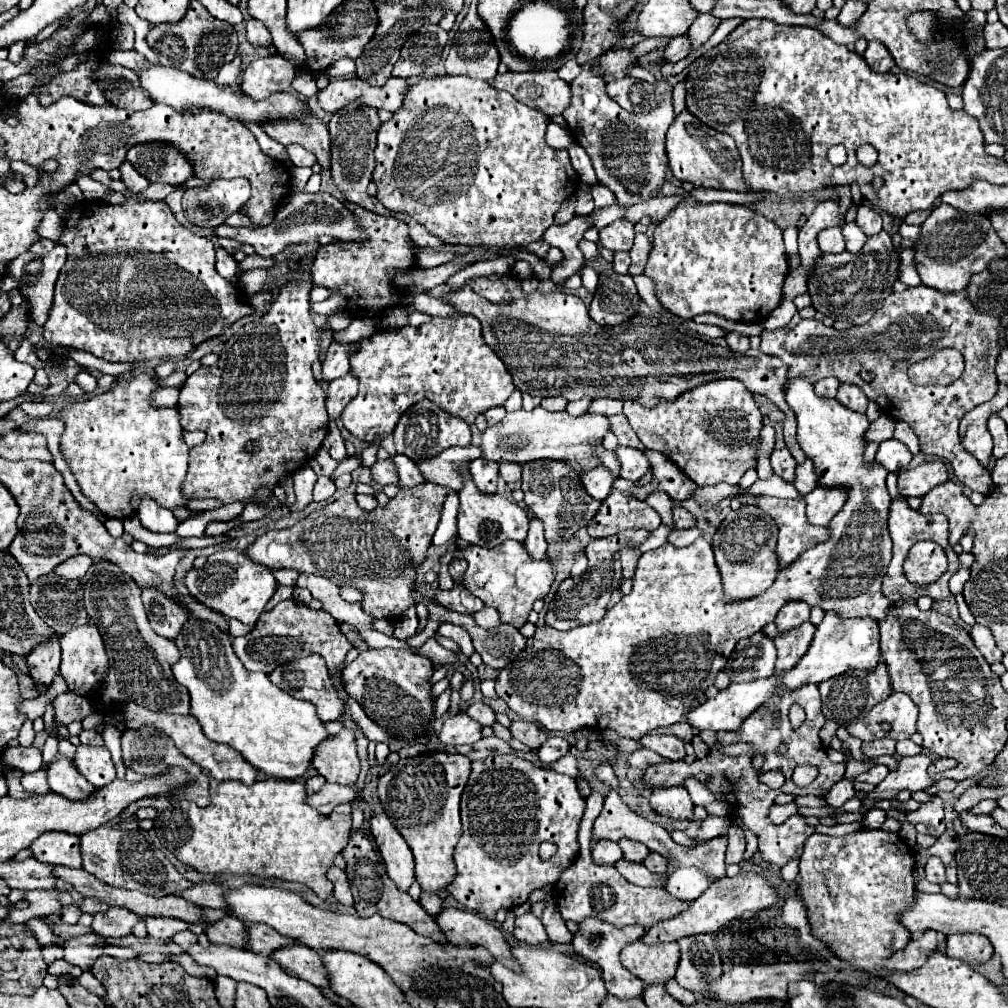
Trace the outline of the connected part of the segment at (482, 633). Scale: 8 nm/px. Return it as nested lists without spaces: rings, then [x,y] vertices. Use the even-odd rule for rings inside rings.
[[[429,601],[429,603],[427,603],[427,609],[429,609],[429,621],[427,621],[426,627],[420,633],[405,640],[411,647],[418,648],[422,646],[429,638],[437,633],[437,629],[439,629],[441,623],[455,623],[455,625],[461,625],[461,627],[471,635],[475,651],[483,657],[483,663],[485,663],[487,667],[491,667],[491,669],[503,669],[507,663],[511,663],[511,661],[525,649],[525,637],[523,637],[515,627],[509,627],[509,625],[503,625],[503,623],[501,623],[501,625],[495,627],[495,629],[483,629],[483,627],[479,627],[479,625],[473,621],[471,615],[461,615],[461,613],[449,611],[449,609],[441,607],[441,605],[435,603],[435,601]]]

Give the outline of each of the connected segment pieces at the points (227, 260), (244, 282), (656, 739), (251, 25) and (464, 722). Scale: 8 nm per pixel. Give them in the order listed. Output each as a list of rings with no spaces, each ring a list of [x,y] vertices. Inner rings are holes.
[[[215,245],[215,255],[217,255],[217,271],[221,277],[225,279],[239,279],[241,271],[237,269],[237,261],[221,247],[221,245]]]
[[[254,269],[251,272],[245,272],[240,277],[240,284],[243,290],[250,296],[254,295],[264,285],[267,278],[267,270]]]
[[[649,733],[649,735],[643,735],[639,739],[639,743],[645,749],[655,751],[655,753],[659,753],[661,757],[665,757],[669,761],[681,761],[686,756],[685,743],[681,739],[677,739],[675,735]]]
[[[249,19],[247,23],[247,41],[255,47],[273,47],[271,33],[257,19]]]
[[[463,711],[455,717],[449,717],[445,729],[441,731],[441,743],[445,745],[463,745],[463,743],[477,743],[481,735],[481,725],[467,717]]]

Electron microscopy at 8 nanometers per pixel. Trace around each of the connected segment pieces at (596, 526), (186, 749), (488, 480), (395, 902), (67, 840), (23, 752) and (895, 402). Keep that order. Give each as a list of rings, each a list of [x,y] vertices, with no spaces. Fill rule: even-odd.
[[[613,489],[587,525],[587,533],[589,537],[609,537],[625,529],[655,531],[659,525],[661,517],[653,507]]]
[[[125,703],[121,705],[125,717],[127,717],[127,727],[129,729],[139,729],[141,725],[147,725],[147,723],[155,723],[157,729],[165,731],[177,745],[177,749],[187,755],[191,761],[195,761],[197,765],[201,765],[203,769],[209,769],[209,773],[217,779],[217,781],[241,781],[245,785],[253,785],[255,779],[257,779],[257,769],[247,763],[241,755],[237,755],[237,751],[233,751],[231,747],[225,747],[223,743],[213,743],[211,739],[205,737],[205,733],[201,731],[201,725],[199,721],[193,717],[193,715],[167,715],[167,713],[153,713],[145,707],[139,707],[135,703]]]
[[[475,459],[471,463],[471,477],[481,493],[491,495],[497,491],[497,475],[499,475],[499,465],[493,461]]]
[[[353,831],[353,833],[351,833],[349,845],[345,847],[343,857],[347,859],[347,877],[349,877],[351,887],[355,889],[355,893],[357,893],[357,897],[359,897],[361,901],[375,905],[375,909],[377,909],[375,913],[383,915],[385,919],[405,923],[405,925],[409,925],[415,933],[425,935],[425,937],[429,937],[429,939],[435,941],[435,943],[441,943],[441,945],[447,943],[447,939],[445,939],[445,935],[441,933],[441,929],[437,927],[435,919],[433,919],[431,915],[427,915],[427,911],[425,911],[419,903],[415,903],[415,901],[409,897],[409,893],[401,893],[401,891],[397,889],[397,885],[389,879],[389,875],[387,875],[387,871],[385,871],[385,865],[381,863],[379,851],[375,849],[373,841],[371,841],[363,831]]]
[[[45,833],[35,843],[29,845],[33,857],[39,863],[49,865],[65,865],[79,869],[81,867],[81,851],[79,851],[79,837],[69,833]]]
[[[7,747],[1,759],[5,759],[5,763],[23,773],[33,773],[41,769],[41,751],[35,747]]]
[[[909,287],[903,293],[891,293],[883,307],[861,327],[851,327],[847,331],[837,331],[825,327],[817,319],[801,319],[795,329],[775,329],[761,333],[759,349],[767,355],[779,357],[789,373],[787,377],[803,377],[815,385],[823,377],[835,377],[841,383],[857,385],[869,401],[875,401],[881,411],[897,421],[911,425],[919,437],[921,451],[931,457],[947,459],[957,475],[957,479],[971,491],[979,491],[985,497],[993,491],[993,481],[989,471],[985,471],[973,455],[961,447],[959,421],[981,403],[987,403],[997,393],[995,363],[999,355],[999,319],[991,315],[981,315],[967,301],[965,291],[945,295],[933,291],[931,287]],[[941,347],[957,347],[965,359],[963,375],[947,385],[913,385],[907,377],[911,363],[927,359]],[[861,371],[871,371],[873,381],[865,383]]]

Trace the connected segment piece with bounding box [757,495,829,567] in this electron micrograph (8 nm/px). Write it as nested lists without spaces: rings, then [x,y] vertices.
[[[759,497],[757,505],[769,513],[779,527],[779,567],[793,563],[805,549],[815,547],[825,541],[827,527],[813,527],[805,517],[803,499],[779,499],[779,497]]]

